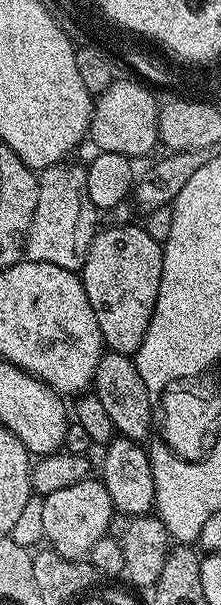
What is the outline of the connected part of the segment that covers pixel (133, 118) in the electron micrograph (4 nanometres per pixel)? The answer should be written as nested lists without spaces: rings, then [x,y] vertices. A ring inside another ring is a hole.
[[[118,77],[107,89],[96,95],[93,115],[89,121],[88,141],[94,142],[103,154],[122,154],[125,158],[136,160],[153,149],[158,149],[157,111],[159,101],[148,85],[129,78]]]

